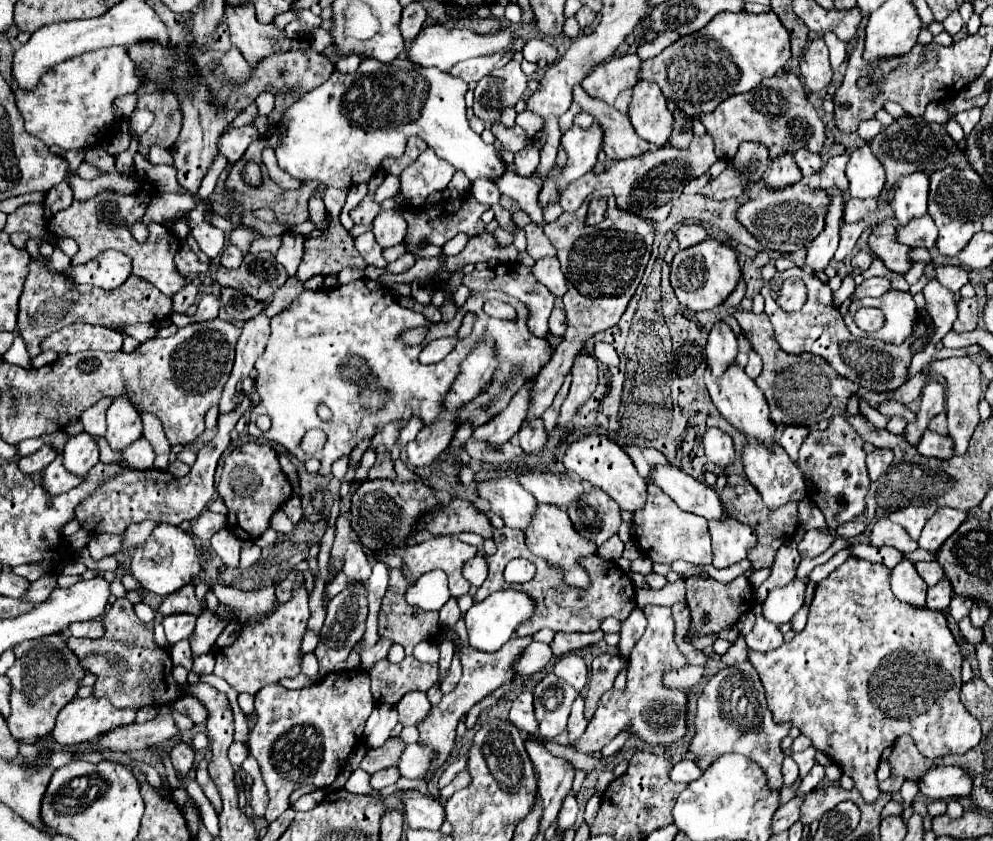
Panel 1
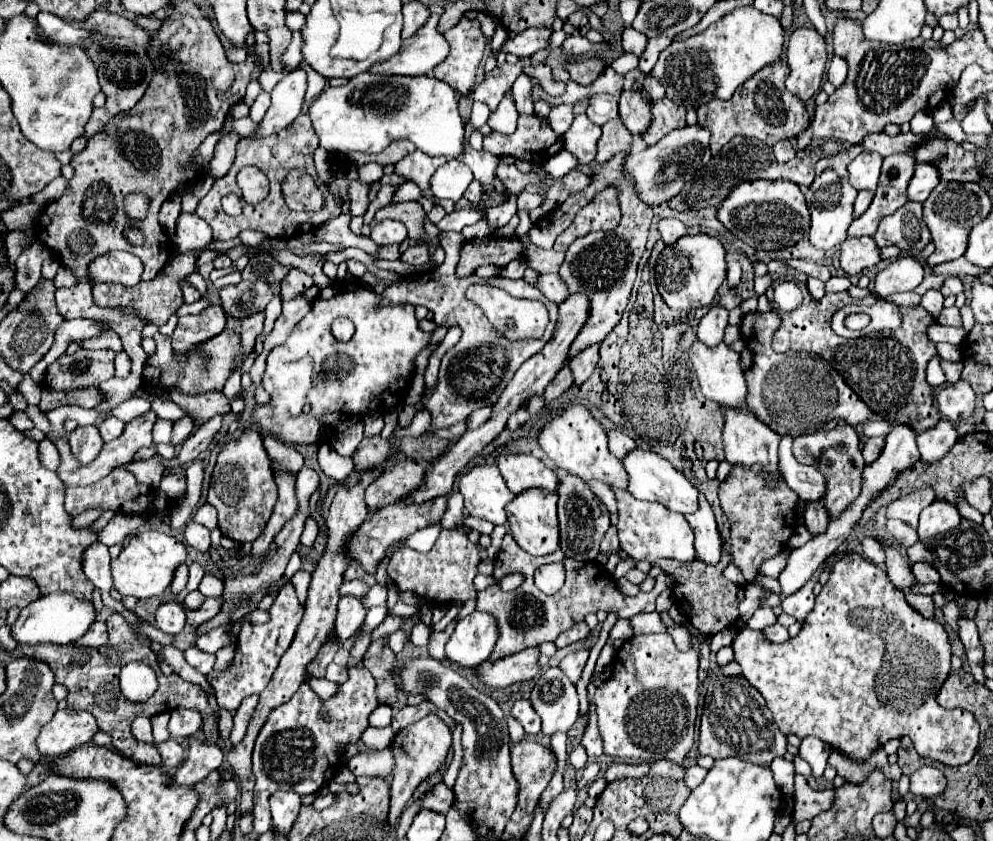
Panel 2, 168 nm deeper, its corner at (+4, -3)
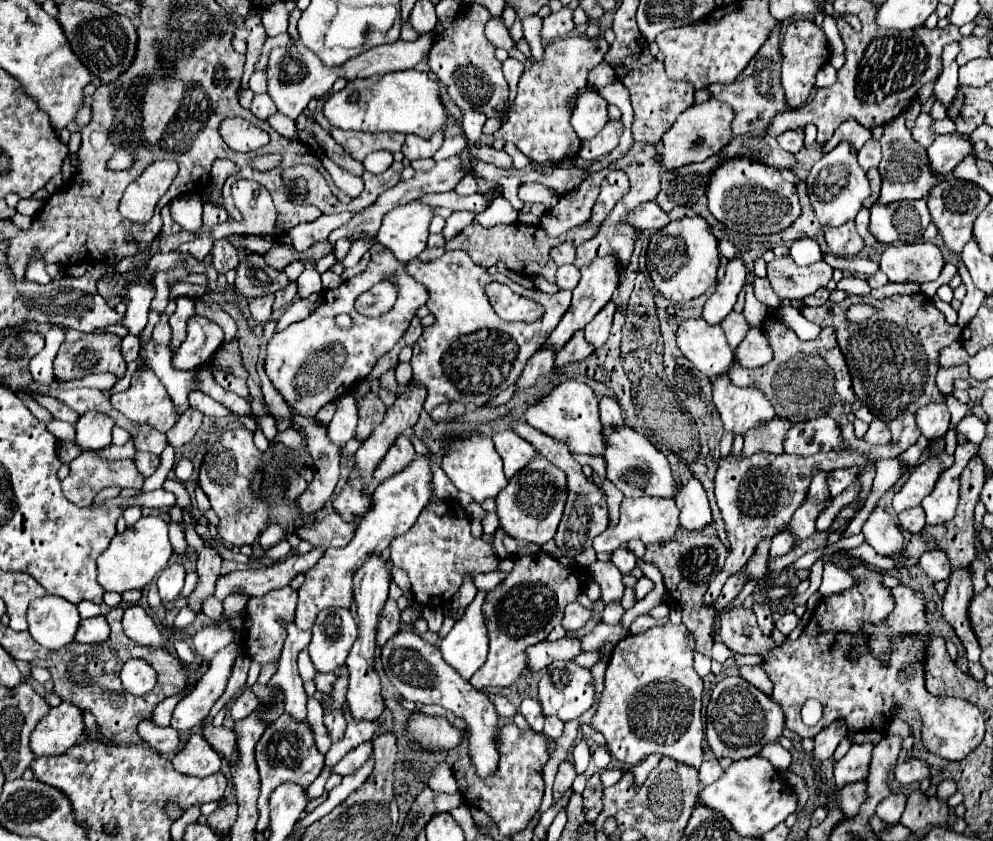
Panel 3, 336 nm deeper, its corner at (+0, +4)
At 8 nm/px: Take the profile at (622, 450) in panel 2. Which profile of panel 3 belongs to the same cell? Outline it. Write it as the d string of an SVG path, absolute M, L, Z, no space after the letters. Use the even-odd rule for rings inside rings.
M601 396L601 400L599 400L599 418L605 426L621 426L623 418L621 418L621 408L619 408L617 400L613 400L609 396Z

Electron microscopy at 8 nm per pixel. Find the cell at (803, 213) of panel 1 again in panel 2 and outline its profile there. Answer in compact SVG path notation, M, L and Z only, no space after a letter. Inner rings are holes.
M747 181L735 187L727 201L719 205L717 217L743 243L763 251L793 247L799 239L807 237L811 223L805 195L791 181Z

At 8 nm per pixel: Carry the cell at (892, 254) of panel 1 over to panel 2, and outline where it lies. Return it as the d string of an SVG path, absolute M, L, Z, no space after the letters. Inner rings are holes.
M857 237L841 243L841 267L847 275L857 275L863 269L877 267L881 259L873 237Z

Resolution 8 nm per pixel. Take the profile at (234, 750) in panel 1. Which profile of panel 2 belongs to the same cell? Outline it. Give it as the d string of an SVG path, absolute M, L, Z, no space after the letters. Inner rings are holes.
M191 739L189 755L183 761L183 765L179 765L179 769L177 769L179 775L175 773L175 783L177 785L195 785L209 771L219 769L223 765L223 761L225 761L225 753L221 751L221 747Z

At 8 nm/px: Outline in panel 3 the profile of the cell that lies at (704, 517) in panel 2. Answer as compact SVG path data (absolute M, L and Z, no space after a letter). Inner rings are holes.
M689 478L685 484L679 484L679 494L675 494L679 508L679 522L689 532L701 530L711 524L711 508L705 494L705 488L697 478Z

